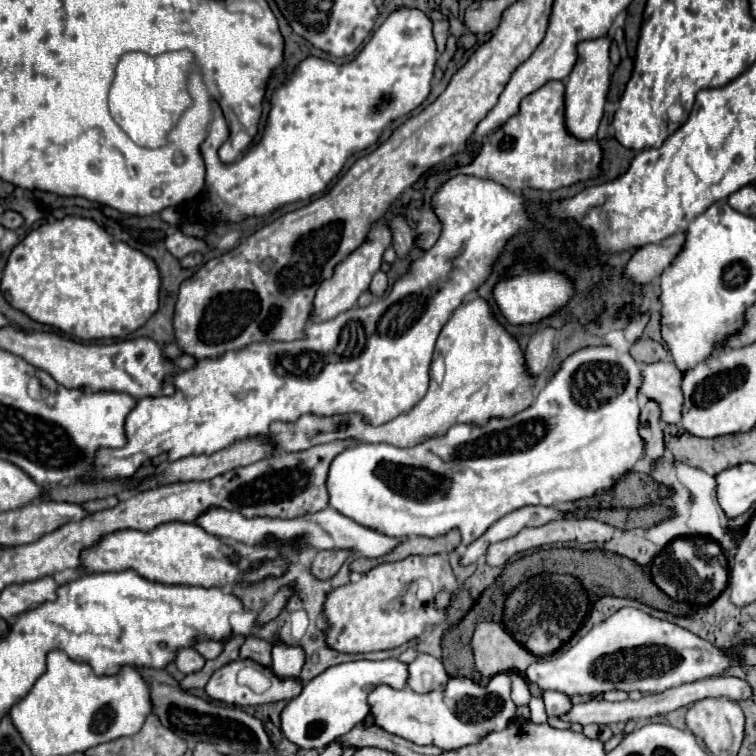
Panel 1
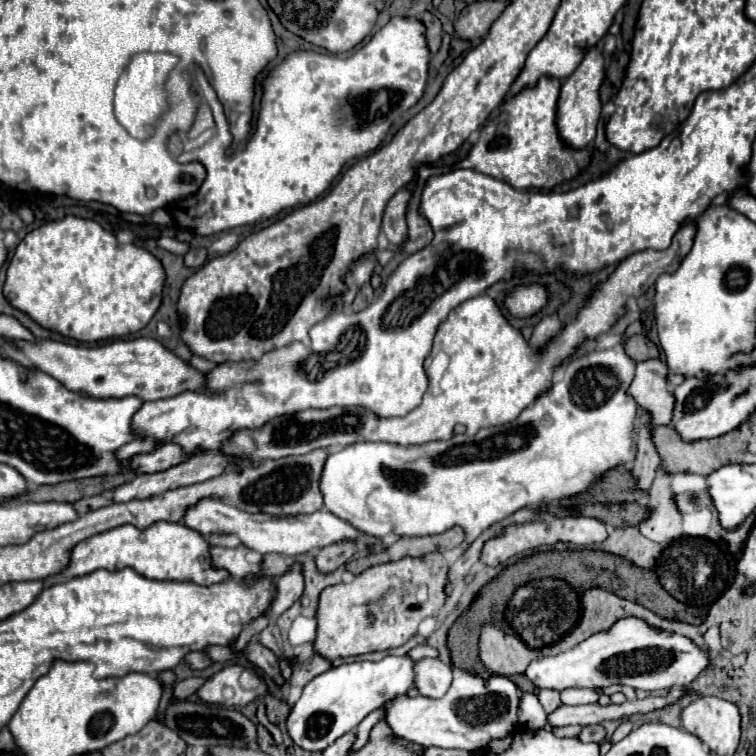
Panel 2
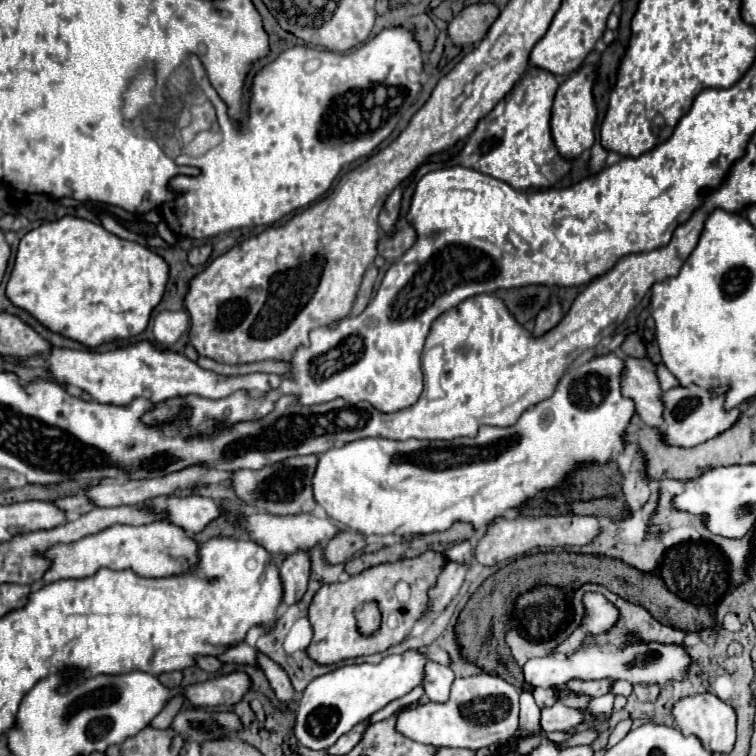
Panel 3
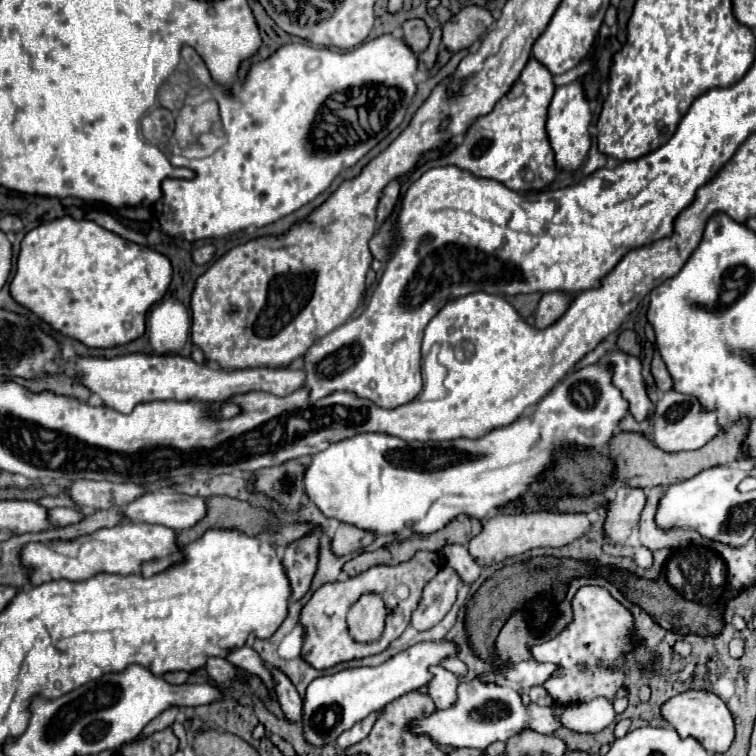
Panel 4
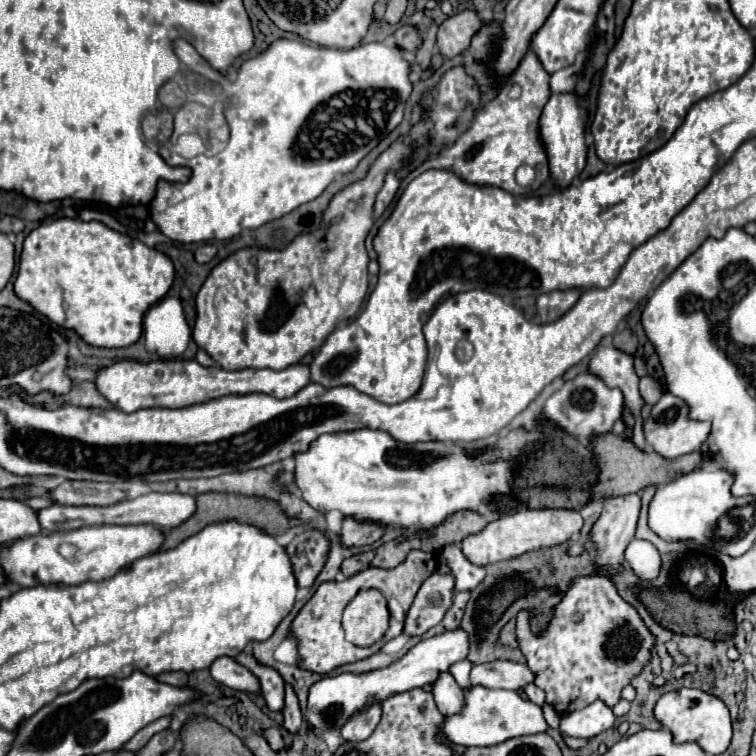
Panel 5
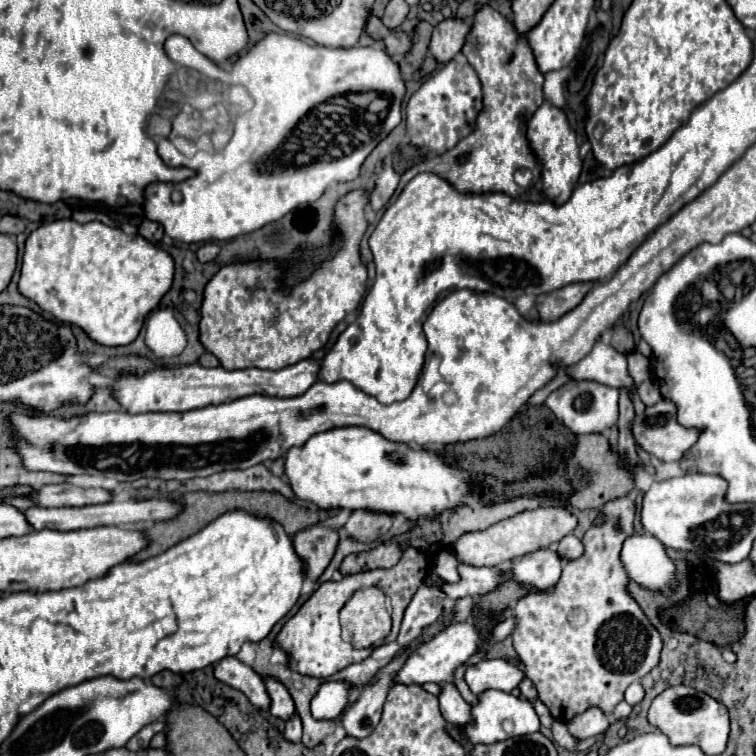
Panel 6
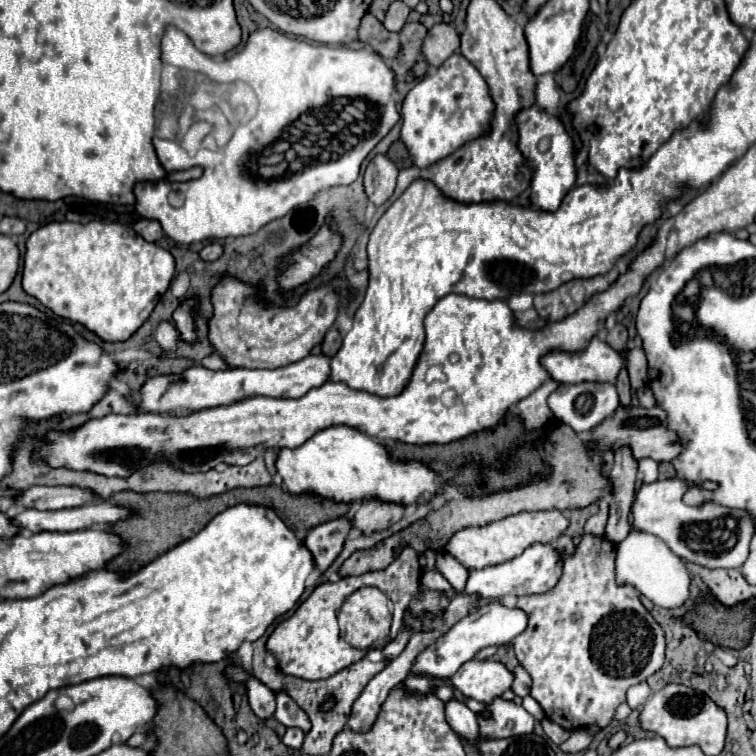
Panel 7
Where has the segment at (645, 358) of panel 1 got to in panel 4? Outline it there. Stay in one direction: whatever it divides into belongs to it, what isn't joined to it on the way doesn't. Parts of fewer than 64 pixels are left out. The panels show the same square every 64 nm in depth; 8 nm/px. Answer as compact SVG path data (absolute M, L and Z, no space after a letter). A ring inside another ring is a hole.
M624 330L618 336L618 350L630 354L630 356L640 356L642 354L642 346L638 342L638 336L634 330Z

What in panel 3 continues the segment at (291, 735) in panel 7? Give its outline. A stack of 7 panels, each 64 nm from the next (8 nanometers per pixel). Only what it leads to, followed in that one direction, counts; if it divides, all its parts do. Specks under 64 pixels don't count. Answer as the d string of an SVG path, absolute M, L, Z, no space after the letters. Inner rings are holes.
M258 652L258 658L256 658L256 660L258 660L258 666L264 670L270 686L272 686L274 692L276 692L276 696L278 696L284 704L288 704L290 708L294 708L294 706L296 706L296 702L292 700L294 688L292 688L292 684L290 684L288 674L284 672L284 668L280 668L280 664L276 664L274 660L268 660L268 656L264 656L262 652Z

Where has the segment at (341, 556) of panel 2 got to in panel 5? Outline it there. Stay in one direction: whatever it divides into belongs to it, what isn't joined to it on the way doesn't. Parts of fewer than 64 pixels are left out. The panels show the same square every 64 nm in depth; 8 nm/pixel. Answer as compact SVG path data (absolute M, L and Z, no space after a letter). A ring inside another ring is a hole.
M346 518L342 522L340 544L344 548L368 546L368 544L374 544L382 534L384 534L384 528L378 526L378 524L372 524L372 522L356 522L354 518Z

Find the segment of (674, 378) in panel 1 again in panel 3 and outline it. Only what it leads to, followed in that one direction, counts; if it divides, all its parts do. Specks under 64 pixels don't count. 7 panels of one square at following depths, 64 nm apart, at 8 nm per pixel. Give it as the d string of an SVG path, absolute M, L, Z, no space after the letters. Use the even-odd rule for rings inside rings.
M626 358L626 372L622 376L622 394L632 398L636 412L644 424L660 428L664 424L662 388L656 374L656 364L648 358Z

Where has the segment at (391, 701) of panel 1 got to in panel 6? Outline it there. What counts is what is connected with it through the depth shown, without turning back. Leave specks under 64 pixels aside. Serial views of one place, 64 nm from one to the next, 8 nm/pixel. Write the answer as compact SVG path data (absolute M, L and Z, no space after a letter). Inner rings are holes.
M484 690L478 694L478 702L472 706L472 722L456 726L456 732L472 744L494 744L514 736L524 736L540 730L540 718L528 700L520 700L510 692Z

